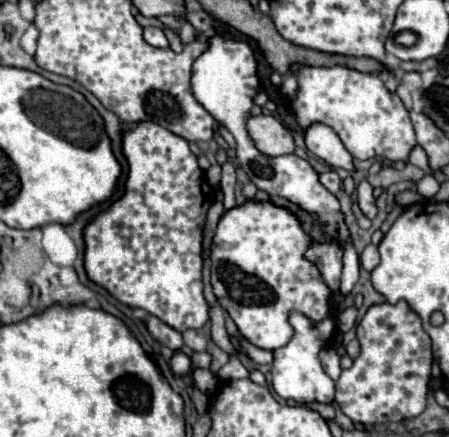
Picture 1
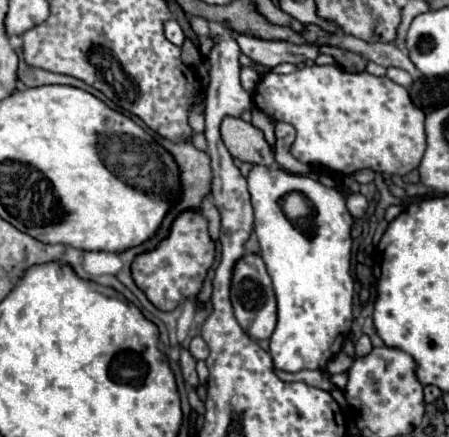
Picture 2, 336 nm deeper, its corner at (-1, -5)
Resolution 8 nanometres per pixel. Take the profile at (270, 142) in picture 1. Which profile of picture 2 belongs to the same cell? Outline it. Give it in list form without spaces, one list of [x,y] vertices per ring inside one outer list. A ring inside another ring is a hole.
[[[226,117],[222,121],[222,141],[232,157],[248,161],[252,165],[274,165],[274,151],[266,141],[264,133],[252,123],[236,117]]]

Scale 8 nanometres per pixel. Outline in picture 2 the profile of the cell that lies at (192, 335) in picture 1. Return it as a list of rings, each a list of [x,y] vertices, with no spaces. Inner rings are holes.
[[[194,337],[190,341],[190,353],[194,355],[194,359],[206,359],[208,357],[208,345],[204,343],[202,337]]]

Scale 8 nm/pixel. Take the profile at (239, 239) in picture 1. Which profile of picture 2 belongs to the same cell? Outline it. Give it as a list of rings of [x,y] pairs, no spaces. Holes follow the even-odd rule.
[[[258,253],[242,255],[232,271],[232,287],[230,287],[230,301],[234,307],[236,321],[254,339],[270,339],[276,327],[276,295],[272,287],[272,279],[266,271],[266,265]]]

